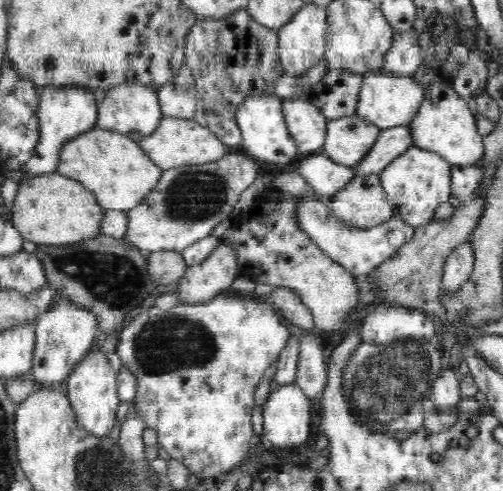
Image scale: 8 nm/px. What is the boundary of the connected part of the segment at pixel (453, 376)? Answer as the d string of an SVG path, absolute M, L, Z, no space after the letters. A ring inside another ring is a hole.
M452 367L437 376L430 388L430 399L436 412L450 414L462 400L460 383L460 376Z

